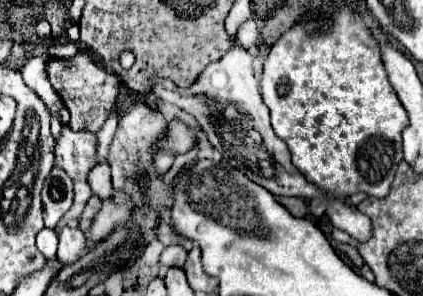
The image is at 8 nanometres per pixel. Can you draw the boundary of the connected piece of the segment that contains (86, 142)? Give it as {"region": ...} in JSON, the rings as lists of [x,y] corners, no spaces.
{"region":[[[64,126],[62,138],[58,140],[56,150],[54,150],[54,154],[56,154],[54,164],[60,166],[62,170],[66,170],[66,174],[72,178],[74,204],[68,210],[68,214],[58,222],[56,232],[60,232],[70,218],[80,218],[88,198],[92,196],[90,184],[88,184],[88,172],[98,164],[96,146],[98,146],[96,134],[92,134],[88,130],[72,132],[68,126]]]}

